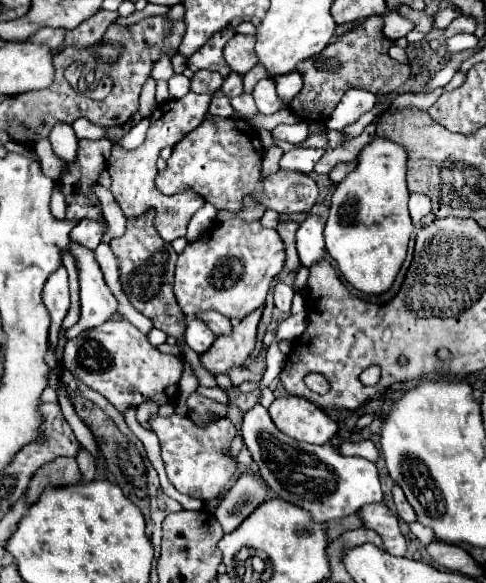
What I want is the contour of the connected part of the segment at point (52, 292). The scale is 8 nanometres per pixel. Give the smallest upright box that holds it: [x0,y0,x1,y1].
[43,267,71,347]

